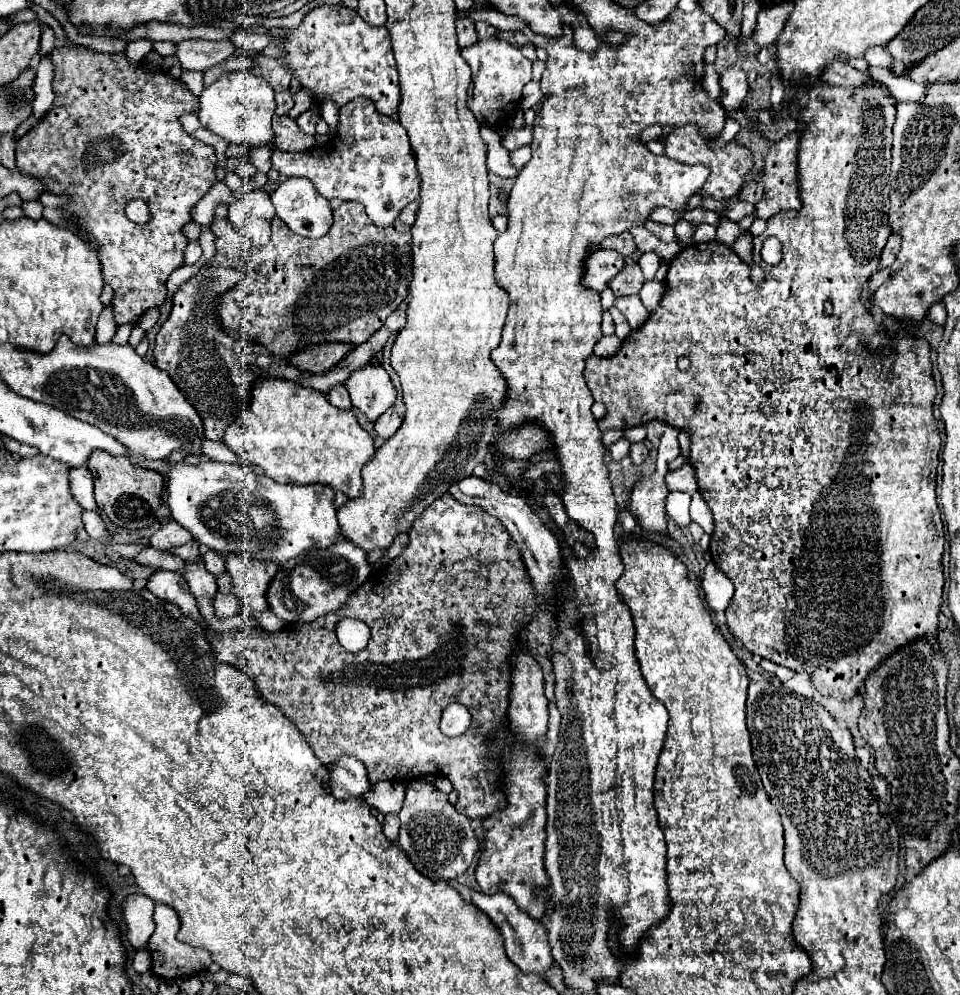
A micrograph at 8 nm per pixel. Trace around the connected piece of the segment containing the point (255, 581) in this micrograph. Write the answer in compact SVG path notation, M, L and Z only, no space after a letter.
M246 554L226 558L226 570L234 578L234 594L244 602L250 616L268 608L266 590L278 568L276 562L258 562L256 558L246 558Z

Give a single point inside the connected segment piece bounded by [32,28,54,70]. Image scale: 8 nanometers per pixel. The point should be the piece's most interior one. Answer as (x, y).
(47, 43)

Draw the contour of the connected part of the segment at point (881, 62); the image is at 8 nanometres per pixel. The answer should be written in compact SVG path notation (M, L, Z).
M870 48L870 50L866 50L864 60L868 64L872 64L872 66L882 66L886 69L890 69L890 66L892 66L892 58L890 58L890 54L884 48Z

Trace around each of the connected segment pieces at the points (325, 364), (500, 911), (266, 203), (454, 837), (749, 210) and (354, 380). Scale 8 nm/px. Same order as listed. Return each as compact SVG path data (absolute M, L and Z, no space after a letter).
M326 344L326 346L314 346L308 350L302 350L298 354L290 356L290 364L298 366L298 370L306 370L306 372L326 372L332 366L336 366L342 358L346 358L346 354L352 350L352 346L348 344Z
M472 892L474 904L498 926L500 934L504 936L504 946L506 946L506 956L522 970L522 972L536 972L536 974L544 974L552 964L552 954L550 954L550 946L548 946L548 936L546 936L546 928L542 926L542 922L530 918L526 912L522 912L514 900L508 894L482 894L482 892Z
M252 190L228 206L228 220L258 248L270 242L272 218L274 206L264 190Z
M420 778L408 784L404 806L398 816L398 846L406 852L416 870L430 880L456 880L468 870L476 852L480 850L480 840L474 834L470 818L456 812L444 792Z
M746 202L728 204L728 206L724 206L724 210L720 212L720 216L728 218L728 220L734 220L734 222L738 222L740 218L744 218L746 214L754 214L754 206L752 206L752 204L746 204Z
M366 364L364 368L352 372L344 386L350 392L352 406L362 410L372 424L396 400L396 388L390 382L390 376L378 364Z

